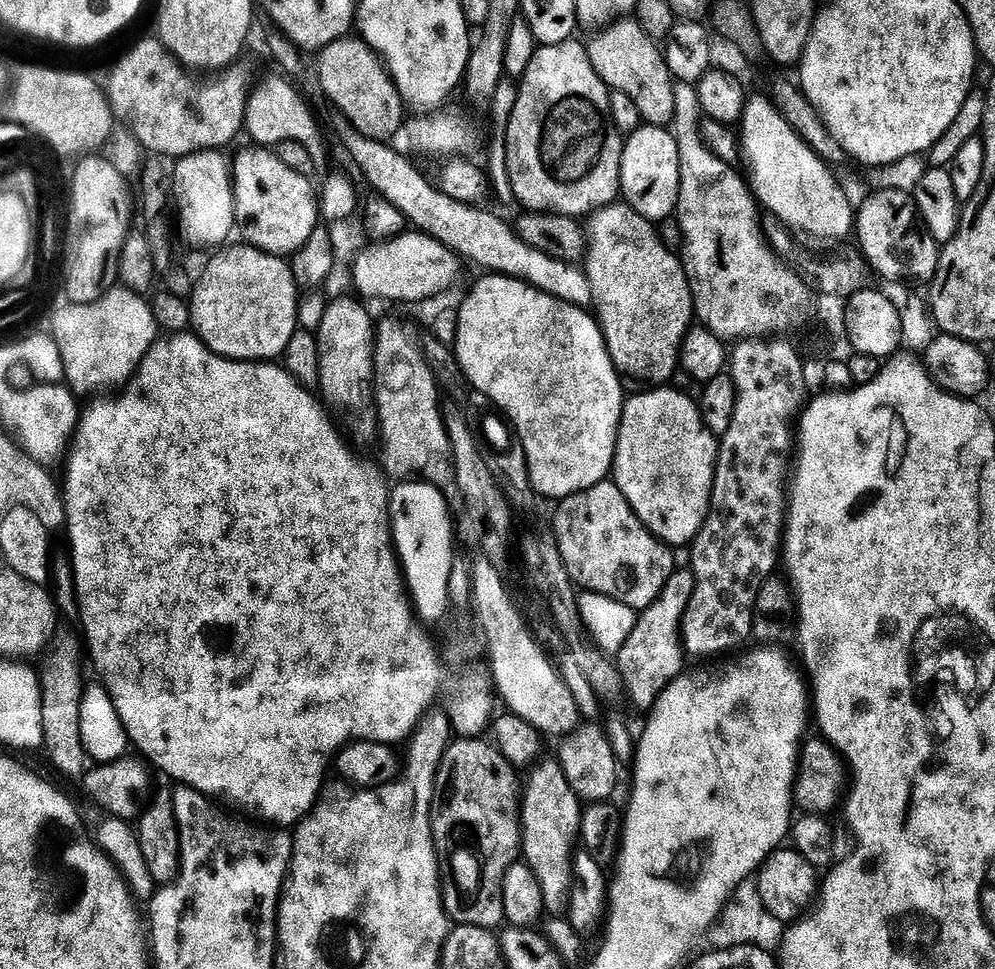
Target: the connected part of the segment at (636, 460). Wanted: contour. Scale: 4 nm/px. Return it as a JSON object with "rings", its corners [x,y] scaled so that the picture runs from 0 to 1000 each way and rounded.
{"rings":[[[659,398],[656,399],[654,402],[647,404],[651,405],[643,405],[640,407],[640,409],[632,408],[627,414],[627,426],[625,427],[625,431],[623,432],[623,447],[621,448],[621,452],[619,453],[619,477],[617,480],[617,497],[625,506],[625,510],[629,514],[629,518],[633,518],[633,522],[641,530],[641,535],[649,544],[651,544],[651,546],[655,548],[655,550],[657,550],[657,552],[663,554],[663,556],[672,563],[680,563],[679,561],[687,561],[687,563],[691,563],[694,562],[695,558],[698,557],[699,553],[703,551],[704,545],[708,541],[708,538],[712,536],[713,527],[716,524],[716,505],[720,503],[720,480],[724,474],[724,459],[722,457],[721,451],[717,450],[716,445],[714,445],[714,443],[708,439],[708,427],[705,418],[701,416],[701,414],[698,417],[698,415],[695,414],[689,406],[678,405],[678,402],[675,401],[675,398]]]}

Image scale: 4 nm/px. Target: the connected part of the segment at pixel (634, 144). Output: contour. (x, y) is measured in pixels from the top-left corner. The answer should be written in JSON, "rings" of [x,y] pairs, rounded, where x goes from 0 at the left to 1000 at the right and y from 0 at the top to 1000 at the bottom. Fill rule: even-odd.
{"rings":[[[644,130],[641,135],[634,137],[627,147],[625,175],[623,176],[623,197],[626,209],[630,211],[650,227],[664,229],[670,223],[674,224],[683,207],[683,164],[681,163],[681,147],[671,132]]]}

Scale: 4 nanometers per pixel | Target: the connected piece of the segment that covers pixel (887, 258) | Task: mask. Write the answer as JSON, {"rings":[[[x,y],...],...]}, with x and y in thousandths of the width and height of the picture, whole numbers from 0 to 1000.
{"rings":[[[892,194],[889,198],[877,197],[872,206],[859,220],[858,244],[864,247],[863,259],[882,284],[893,289],[896,295],[936,294],[945,273],[947,254],[931,233],[923,231],[921,204],[916,197]]]}

